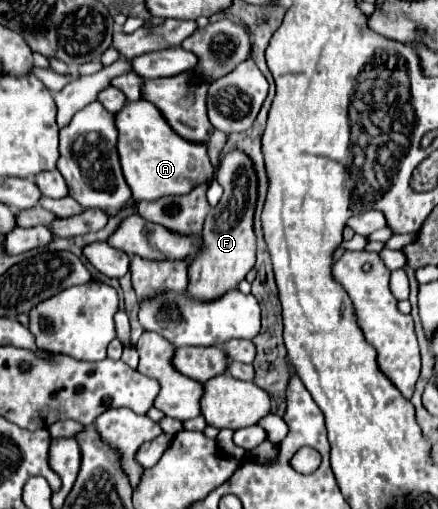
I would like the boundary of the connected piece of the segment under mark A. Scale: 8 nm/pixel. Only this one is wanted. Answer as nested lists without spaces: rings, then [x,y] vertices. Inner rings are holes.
[[[128,101],[124,105],[124,109],[114,115],[114,123],[118,129],[118,145],[116,147],[118,147],[118,155],[120,155],[122,173],[124,173],[124,179],[136,201],[142,201],[142,199],[152,201],[152,199],[158,199],[164,195],[186,195],[198,183],[212,181],[214,171],[212,171],[212,165],[208,163],[208,155],[206,155],[204,147],[178,139],[178,135],[160,119],[160,111],[156,111],[156,107],[152,107],[152,103],[148,105],[142,101]]]

